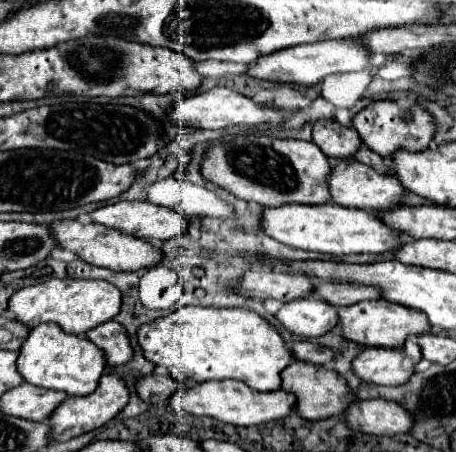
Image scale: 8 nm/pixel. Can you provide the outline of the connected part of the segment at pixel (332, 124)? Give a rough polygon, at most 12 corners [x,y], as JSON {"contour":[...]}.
{"contour":[[331,119],[313,125],[327,157],[351,159],[363,141]]}

